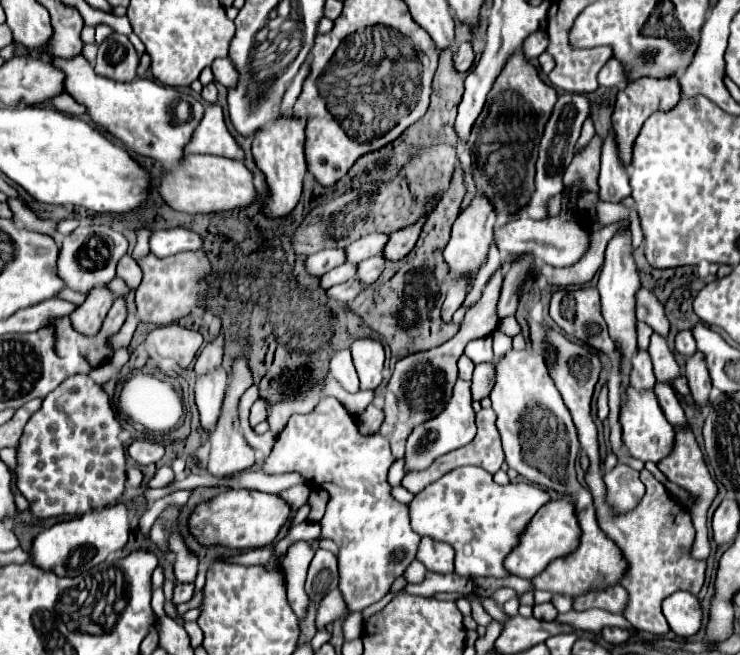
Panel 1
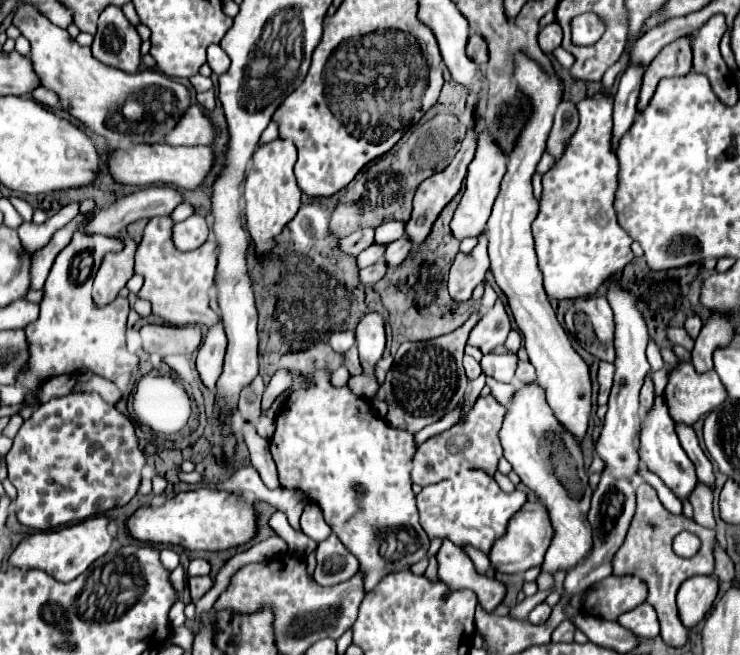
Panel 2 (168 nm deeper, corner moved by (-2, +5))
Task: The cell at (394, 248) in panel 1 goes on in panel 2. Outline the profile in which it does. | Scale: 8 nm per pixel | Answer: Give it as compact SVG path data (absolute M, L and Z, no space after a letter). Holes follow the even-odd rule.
M470 128L464 142L461 143L460 152L454 156L454 160L448 164L448 168L444 168L442 172L436 172L436 176L430 176L428 180L424 180L420 184L420 188L416 190L416 200L414 200L414 212L412 212L412 218L408 220L406 224L406 236L420 244L426 240L432 224L436 222L436 218L440 216L440 212L444 210L444 206L458 194L460 190L460 184L462 184L462 178L467 174L468 164L472 162L472 156L474 156L474 150L476 150L476 138L474 138L474 130Z

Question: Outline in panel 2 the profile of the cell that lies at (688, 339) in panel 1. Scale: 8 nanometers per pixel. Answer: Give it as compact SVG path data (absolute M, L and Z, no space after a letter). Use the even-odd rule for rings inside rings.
M698 314L688 316L684 328L686 328L686 332L688 332L692 338L696 338L696 336L700 334L700 328L702 328L702 320L700 320L700 316L698 316Z

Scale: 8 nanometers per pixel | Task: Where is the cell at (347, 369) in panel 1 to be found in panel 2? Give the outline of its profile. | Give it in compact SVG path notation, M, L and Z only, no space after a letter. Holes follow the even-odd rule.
M354 330L332 332L332 334L330 334L330 346L332 346L336 352L346 352L348 348L354 346Z

